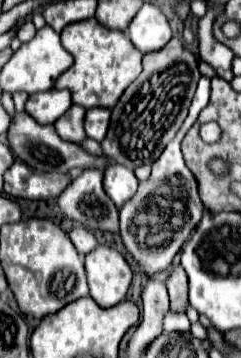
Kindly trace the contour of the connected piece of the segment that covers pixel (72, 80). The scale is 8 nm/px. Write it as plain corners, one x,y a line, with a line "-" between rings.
95,18
65,26
61,32
61,42
65,50
75,58
75,62
57,78
55,88
71,90
73,104
79,104
83,108
113,108
125,88
141,74
143,54
137,52
129,36
125,32
113,32
103,24
97,24

